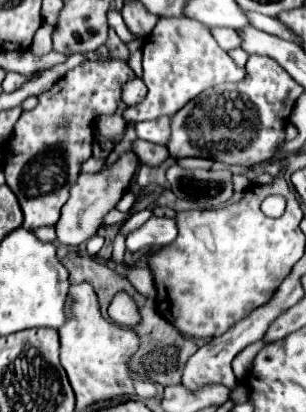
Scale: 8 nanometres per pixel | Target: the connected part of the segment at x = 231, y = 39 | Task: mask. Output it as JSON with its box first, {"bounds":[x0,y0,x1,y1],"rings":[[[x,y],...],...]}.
{"bounds":[213,28,241,52],"rings":[[[213,28],[213,36],[215,36],[217,44],[227,52],[241,46],[241,40],[239,40],[241,36],[233,28]]]}

